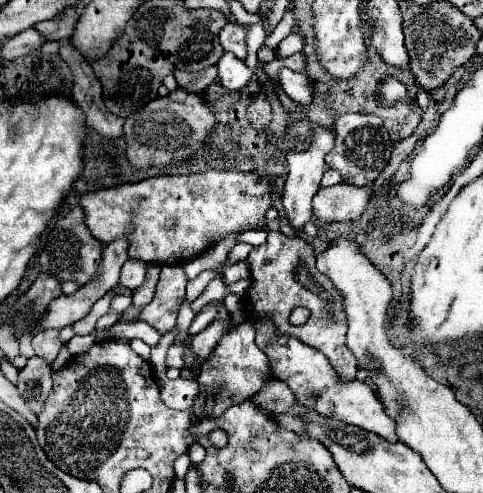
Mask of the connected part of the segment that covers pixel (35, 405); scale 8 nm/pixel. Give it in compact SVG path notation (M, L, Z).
M40 357L28 359L26 367L18 371L18 393L30 405L30 409L38 415L46 397L52 393L52 369Z

